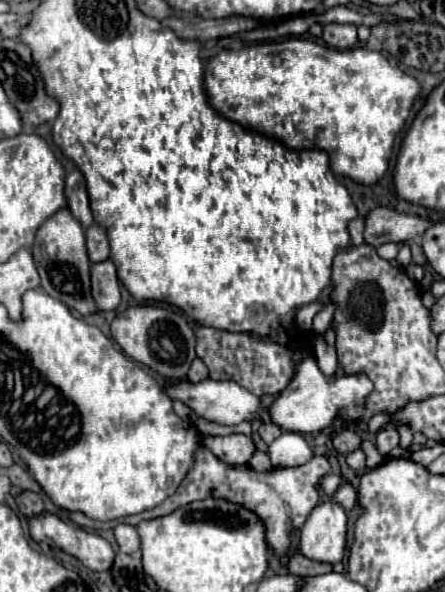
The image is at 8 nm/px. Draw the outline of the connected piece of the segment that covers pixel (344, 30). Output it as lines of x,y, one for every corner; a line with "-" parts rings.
326,23
322,39
336,49
350,49
358,45
356,25
340,25
340,23

